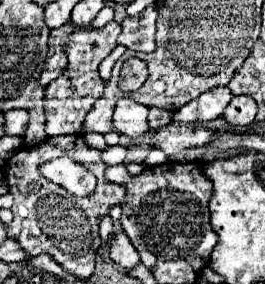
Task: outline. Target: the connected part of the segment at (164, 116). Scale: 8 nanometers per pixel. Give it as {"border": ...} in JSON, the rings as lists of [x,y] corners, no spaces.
{"border":[[[151,108],[149,118],[147,118],[147,122],[149,122],[149,130],[155,132],[155,130],[159,130],[161,126],[169,124],[171,120],[173,120],[173,114],[171,114],[171,112],[165,112],[165,110],[159,110],[159,108]]]}

